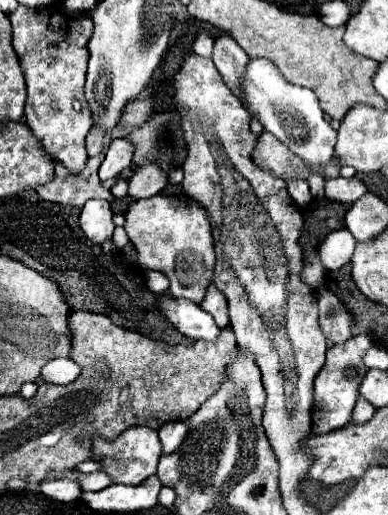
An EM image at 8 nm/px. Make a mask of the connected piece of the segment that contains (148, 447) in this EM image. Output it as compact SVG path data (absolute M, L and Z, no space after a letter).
M130 427L122 431L116 439L106 439L102 435L94 435L90 439L90 459L100 465L100 471L112 477L112 483L122 483L122 485L138 485L146 477L156 473L158 459L162 455L162 445L158 439L158 431L150 427Z

